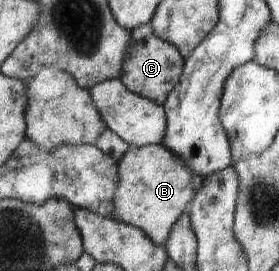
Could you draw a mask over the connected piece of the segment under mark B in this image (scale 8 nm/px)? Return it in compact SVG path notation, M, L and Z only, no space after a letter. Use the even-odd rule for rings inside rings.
M162 144L141 148L130 145L117 164L120 181L115 193L113 216L118 221L139 227L159 246L165 244L179 218L189 212L191 201L202 189L204 178L201 174L195 174L183 158Z

